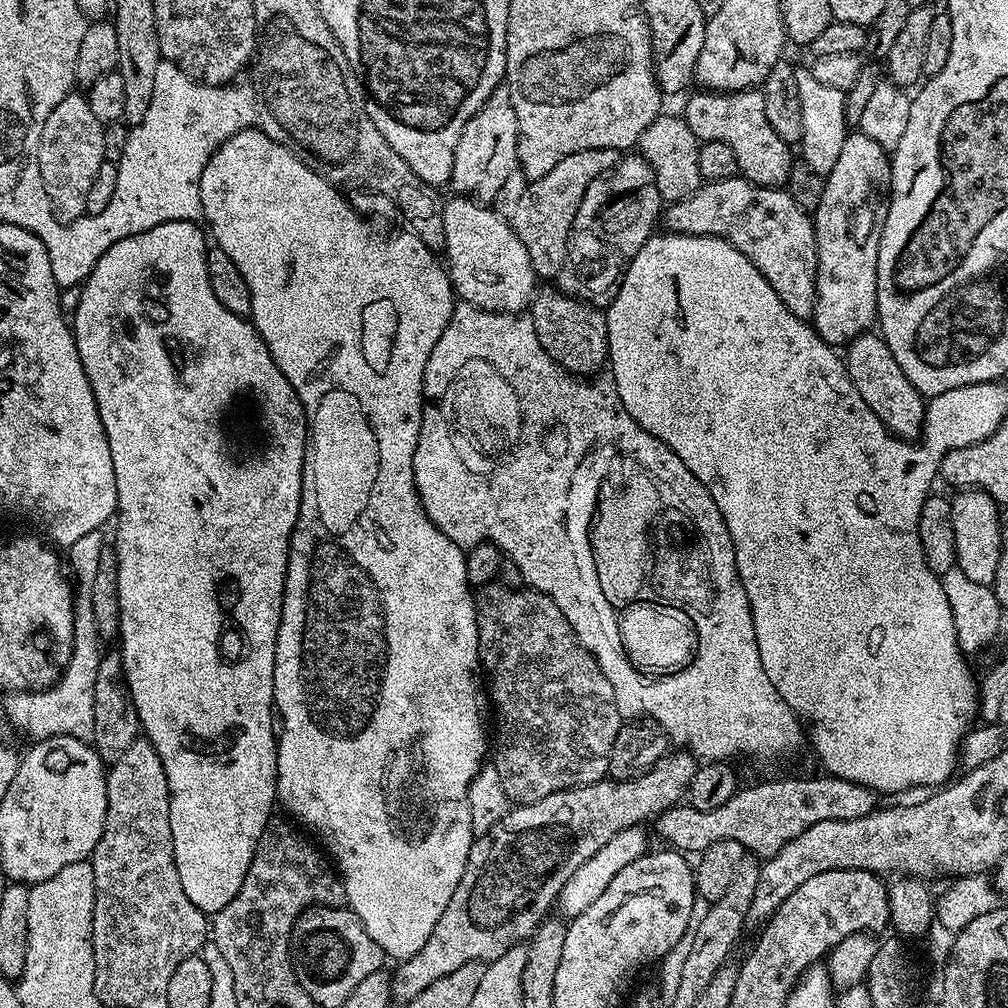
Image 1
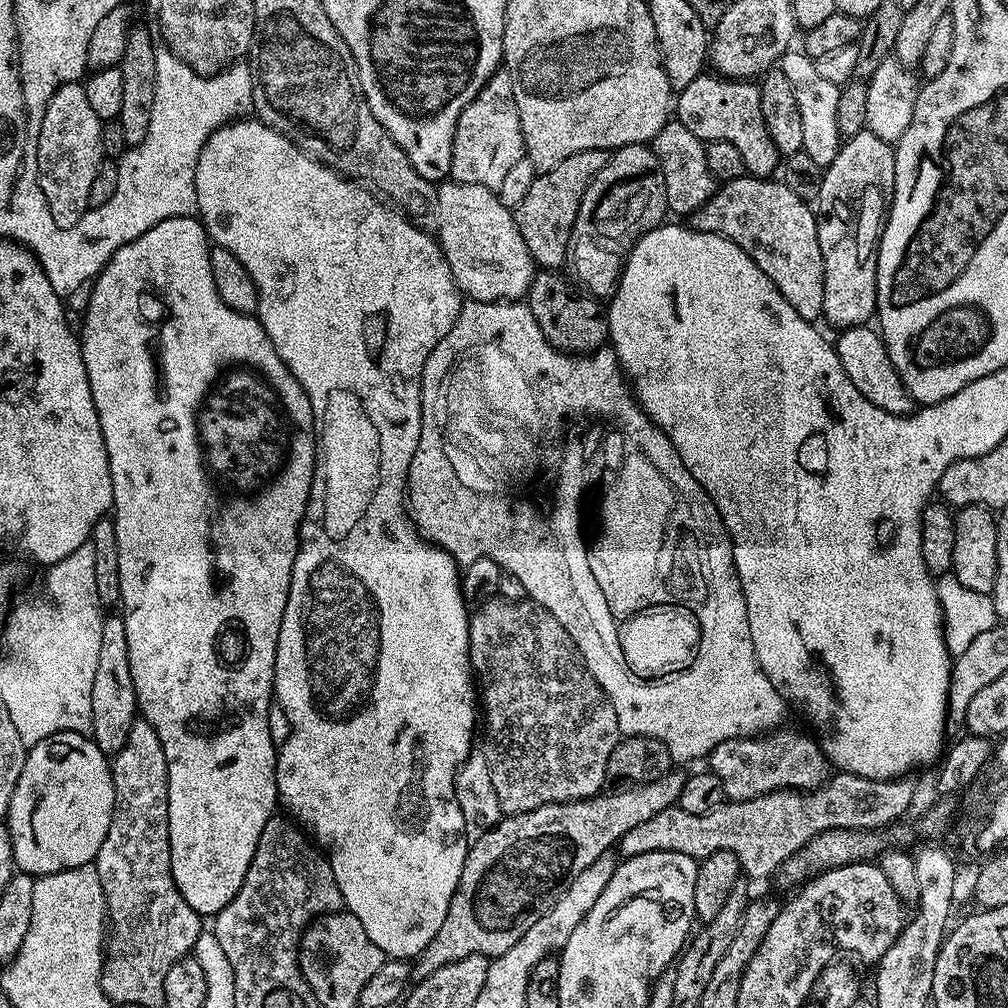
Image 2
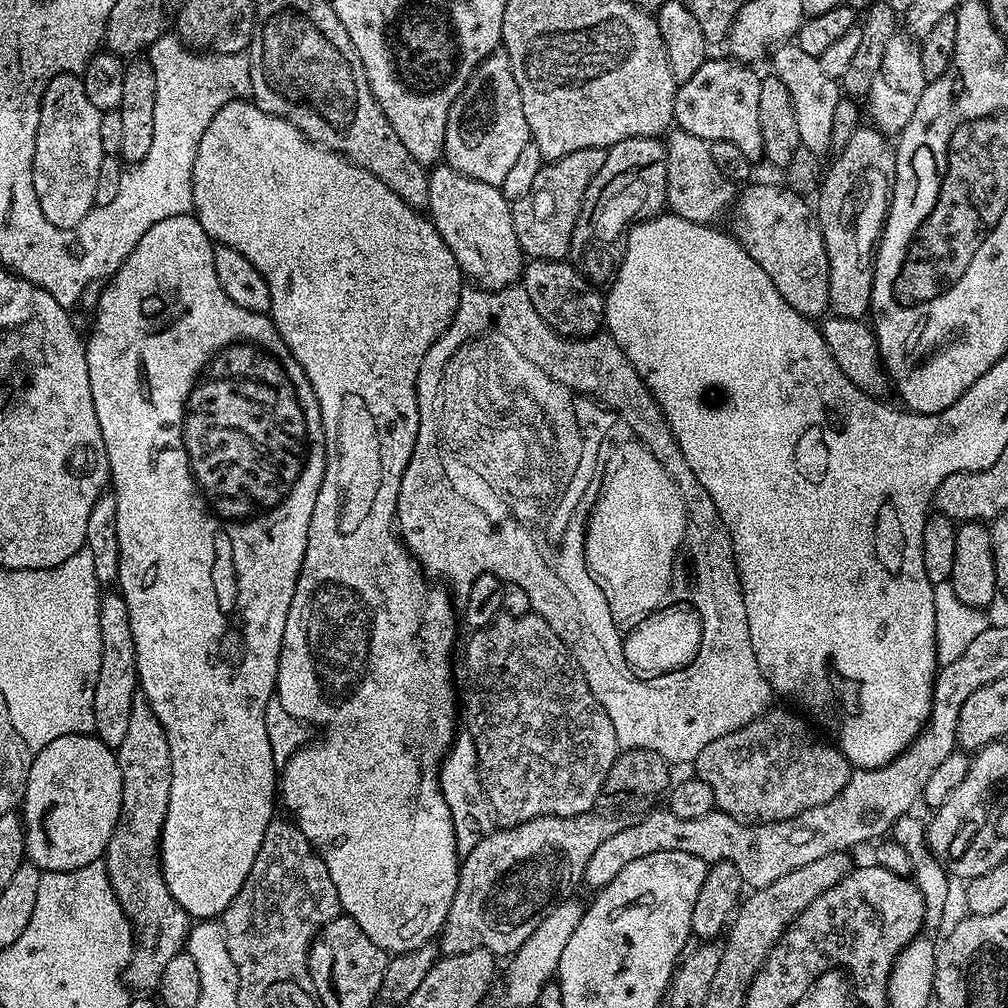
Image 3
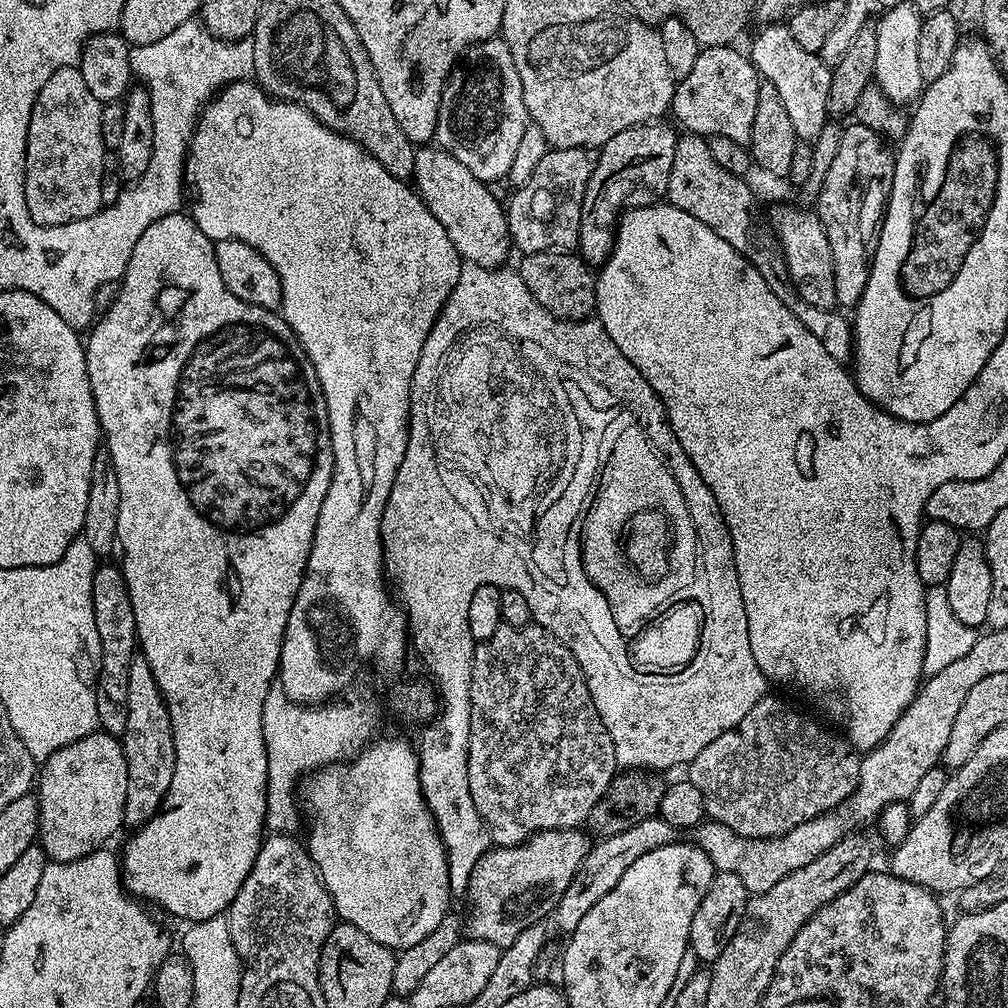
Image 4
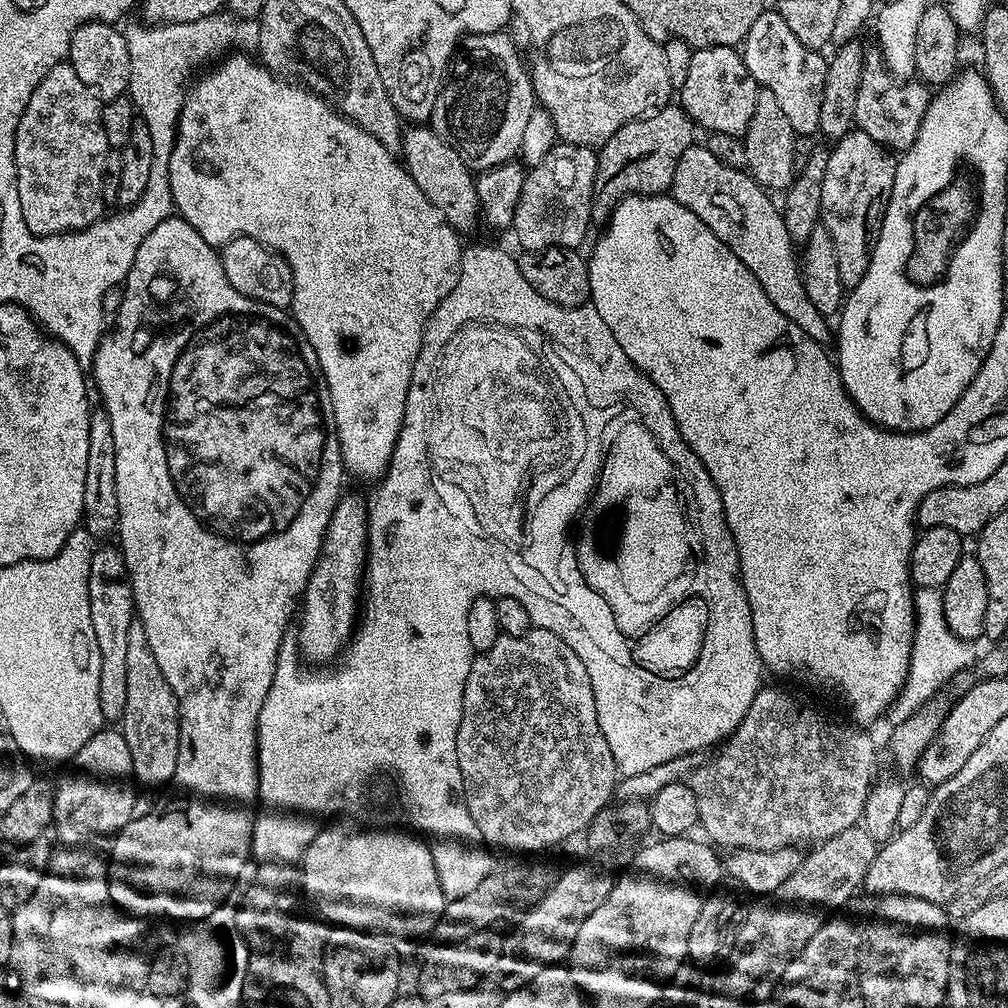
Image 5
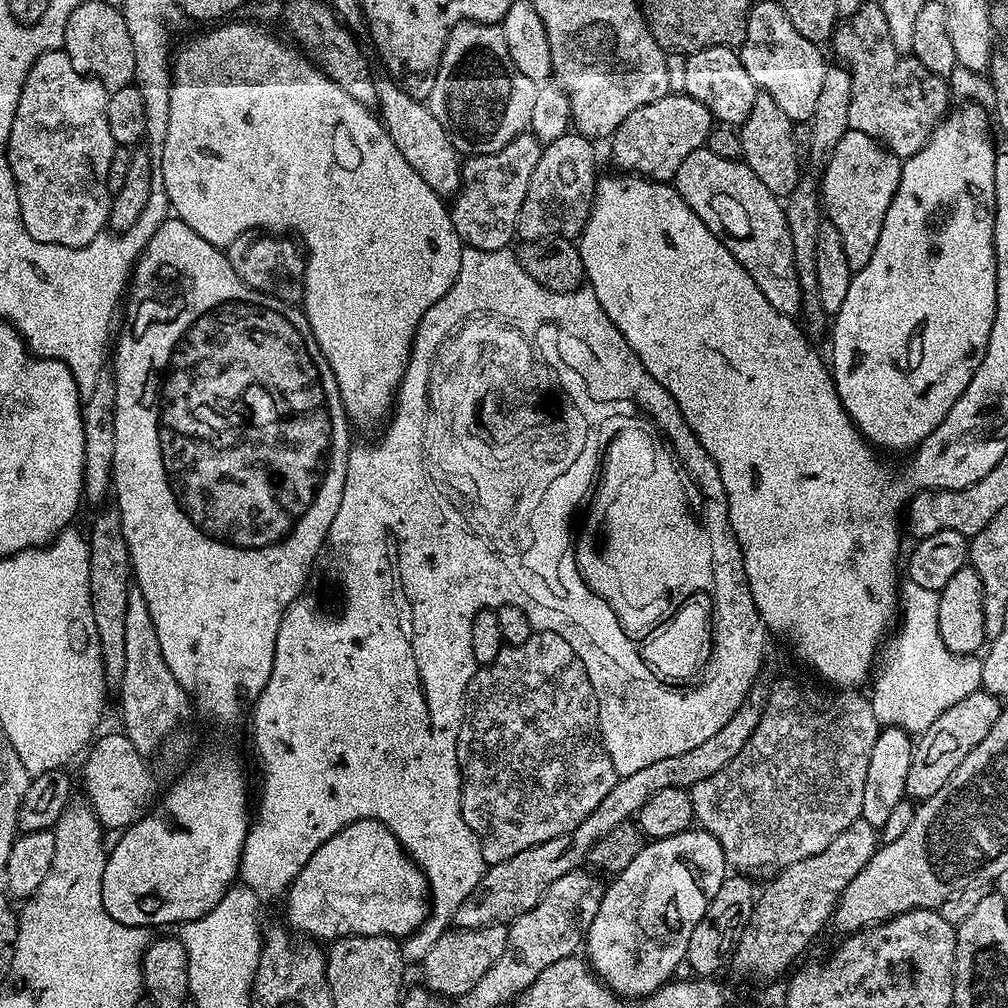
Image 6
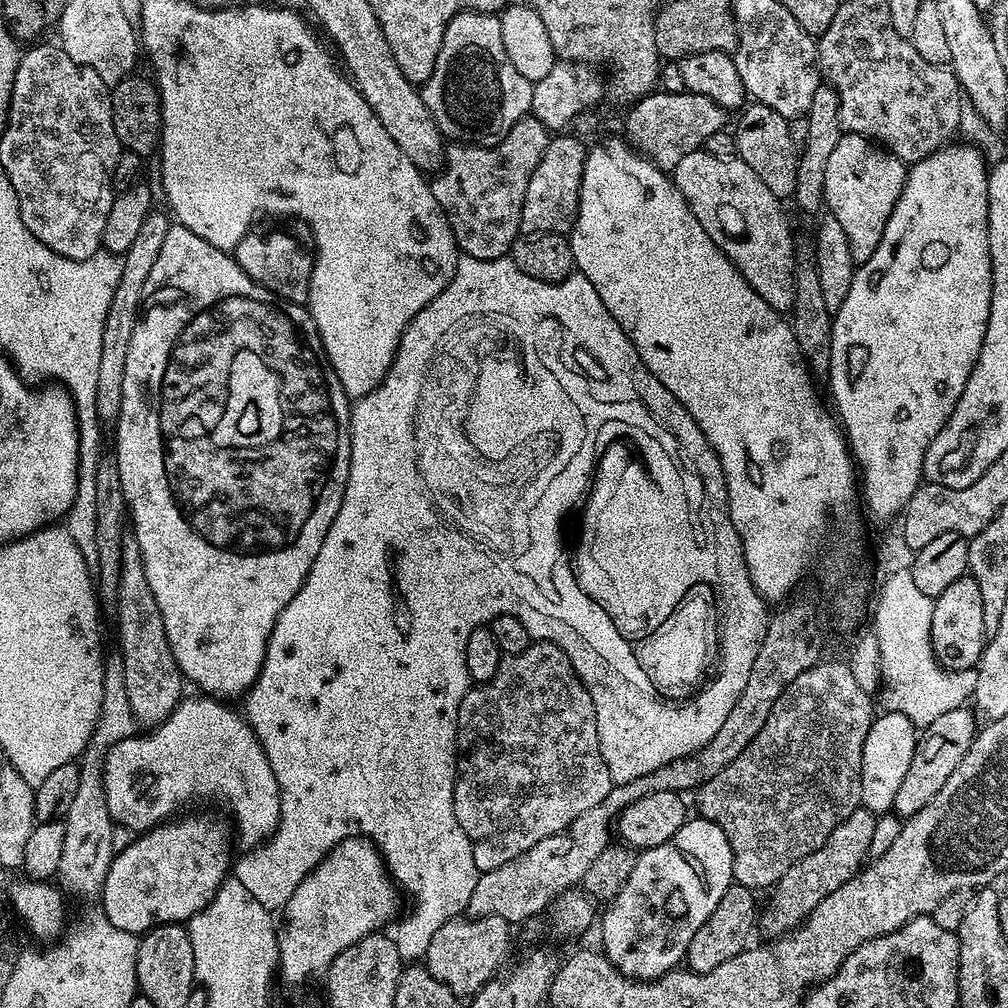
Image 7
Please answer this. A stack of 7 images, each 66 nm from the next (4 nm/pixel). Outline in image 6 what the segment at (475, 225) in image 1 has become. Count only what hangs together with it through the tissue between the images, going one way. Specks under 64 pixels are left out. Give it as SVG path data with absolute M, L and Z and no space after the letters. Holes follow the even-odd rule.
M384 78L376 86L376 104L378 115L394 146L398 146L402 158L406 158L406 162L410 162L410 166L418 170L422 182L426 182L426 186L430 186L430 190L434 190L442 198L455 197L461 189L462 156L450 142L450 138L446 138L446 130L438 126L438 118L434 118L427 103L406 94L395 80Z

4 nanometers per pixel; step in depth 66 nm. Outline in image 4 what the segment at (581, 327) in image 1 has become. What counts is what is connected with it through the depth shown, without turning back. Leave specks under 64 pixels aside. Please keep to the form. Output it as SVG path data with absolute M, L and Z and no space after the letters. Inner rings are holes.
M539 252L524 254L519 257L518 271L522 282L526 282L526 290L538 298L538 302L546 311L554 313L559 320L574 321L589 319L596 311L596 276L593 269L576 252Z

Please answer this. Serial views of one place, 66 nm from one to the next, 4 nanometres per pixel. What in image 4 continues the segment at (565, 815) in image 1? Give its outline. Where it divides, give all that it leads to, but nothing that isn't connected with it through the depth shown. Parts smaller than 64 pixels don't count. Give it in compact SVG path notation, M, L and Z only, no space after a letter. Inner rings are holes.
M555 828L545 832L536 832L529 840L514 844L509 848L489 847L483 858L474 866L474 874L470 874L470 882L466 899L468 899L468 920L466 916L466 932L473 940L490 942L500 949L508 948L530 926L541 923L555 913L560 904L562 894L566 894L566 886L576 876L578 866L582 866L582 858L586 858L590 847L590 836L580 828Z

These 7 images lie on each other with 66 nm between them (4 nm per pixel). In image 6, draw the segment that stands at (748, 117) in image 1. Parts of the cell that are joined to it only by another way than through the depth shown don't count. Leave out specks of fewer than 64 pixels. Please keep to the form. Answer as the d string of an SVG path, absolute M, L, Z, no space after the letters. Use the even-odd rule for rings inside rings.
M710 46L697 52L687 53L684 92L690 98L702 102L702 106L706 106L706 110L710 110L713 121L719 122L724 126L739 126L743 124L750 114L750 110L754 110L754 102L758 95L754 78L750 78L750 74L746 74L746 66L740 60L739 51L736 48L727 48L726 46Z

